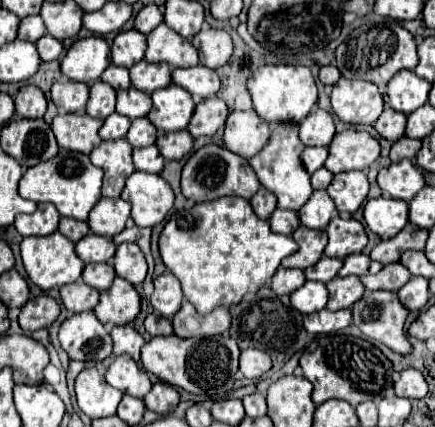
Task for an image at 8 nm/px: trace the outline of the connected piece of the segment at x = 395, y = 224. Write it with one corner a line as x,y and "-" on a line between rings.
381,196
375,200
367,200
365,204
365,222
371,232
381,236
383,240
393,238
409,220
409,206
403,200
395,200
389,196

